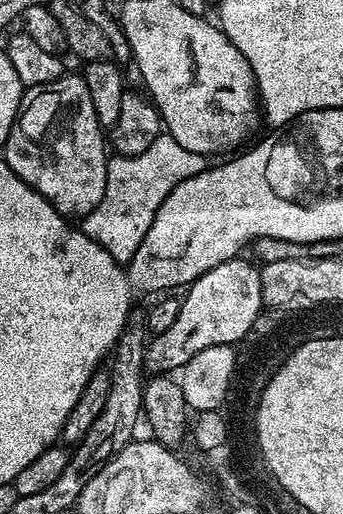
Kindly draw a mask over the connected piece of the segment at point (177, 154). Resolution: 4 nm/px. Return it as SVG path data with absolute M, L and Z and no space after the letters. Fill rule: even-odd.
M161 135L152 143L149 151L141 151L141 155L136 157L112 156L107 163L105 195L94 211L82 218L81 228L83 232L86 233L89 239L93 239L98 245L105 247L105 251L109 251L109 255L113 255L115 261L120 263L130 262L131 257L137 251L137 247L145 239L161 203L165 203L167 196L182 181L203 172L204 169L208 168L208 165L208 158L204 154L185 151L175 143L170 135Z

